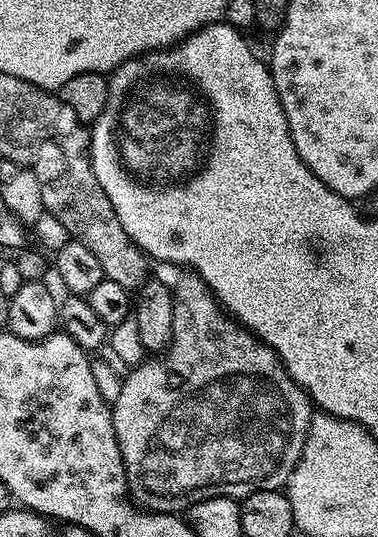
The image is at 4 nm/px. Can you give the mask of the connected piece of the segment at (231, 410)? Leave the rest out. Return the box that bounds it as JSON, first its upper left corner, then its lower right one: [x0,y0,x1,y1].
[111,276,314,514]

